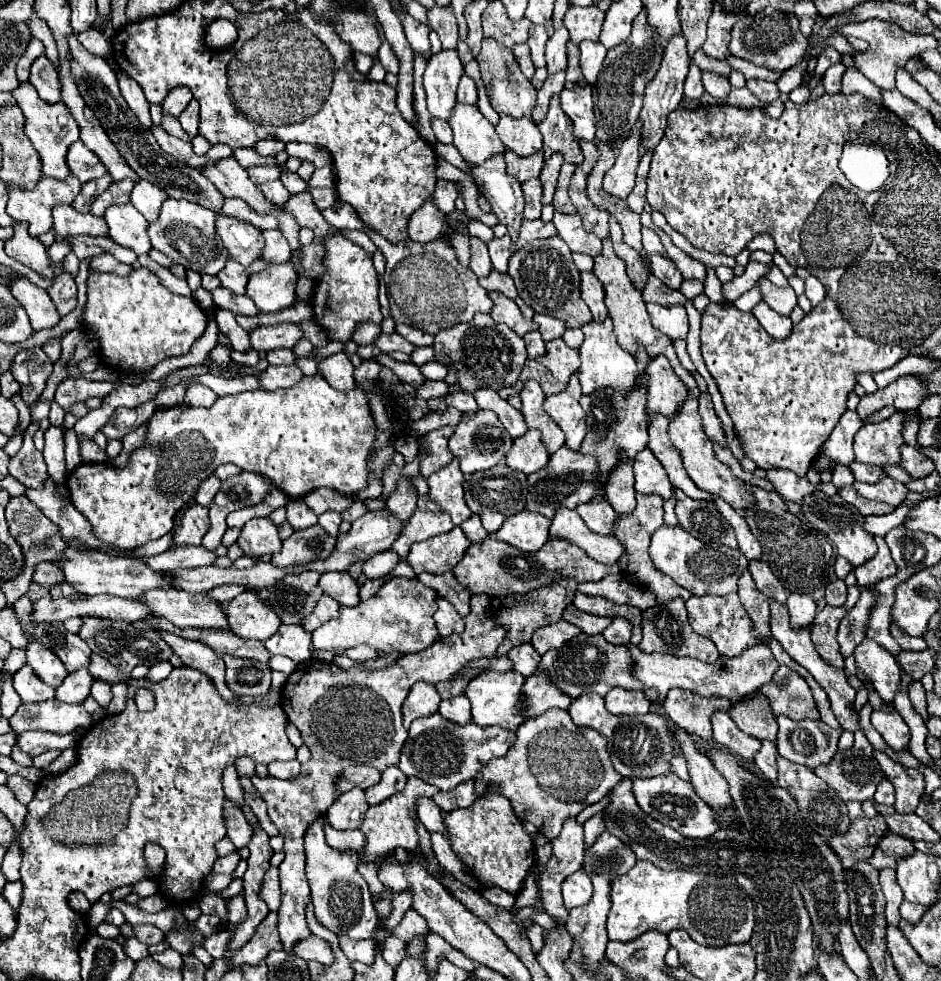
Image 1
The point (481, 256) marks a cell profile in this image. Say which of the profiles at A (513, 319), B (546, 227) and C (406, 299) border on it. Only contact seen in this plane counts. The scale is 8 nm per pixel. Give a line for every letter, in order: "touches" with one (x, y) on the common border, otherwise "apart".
A: apart
B: apart
C: touches (473, 271)

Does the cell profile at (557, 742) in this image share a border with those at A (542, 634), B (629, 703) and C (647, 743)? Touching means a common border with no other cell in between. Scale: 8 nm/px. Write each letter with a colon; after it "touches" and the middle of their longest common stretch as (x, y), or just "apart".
A: apart
B: apart
C: touches (602, 735)

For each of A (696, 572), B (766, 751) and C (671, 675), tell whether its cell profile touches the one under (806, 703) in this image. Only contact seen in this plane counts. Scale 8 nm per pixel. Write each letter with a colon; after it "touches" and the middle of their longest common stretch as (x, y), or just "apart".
A: apart
B: apart
C: touches (770, 680)

